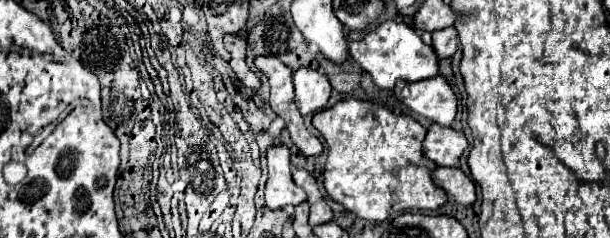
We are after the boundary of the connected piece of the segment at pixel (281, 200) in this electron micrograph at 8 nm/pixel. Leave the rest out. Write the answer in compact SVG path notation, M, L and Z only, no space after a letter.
M286 145L268 149L268 181L266 181L266 207L276 211L288 205L306 201L306 193L294 185L290 175L290 151Z

